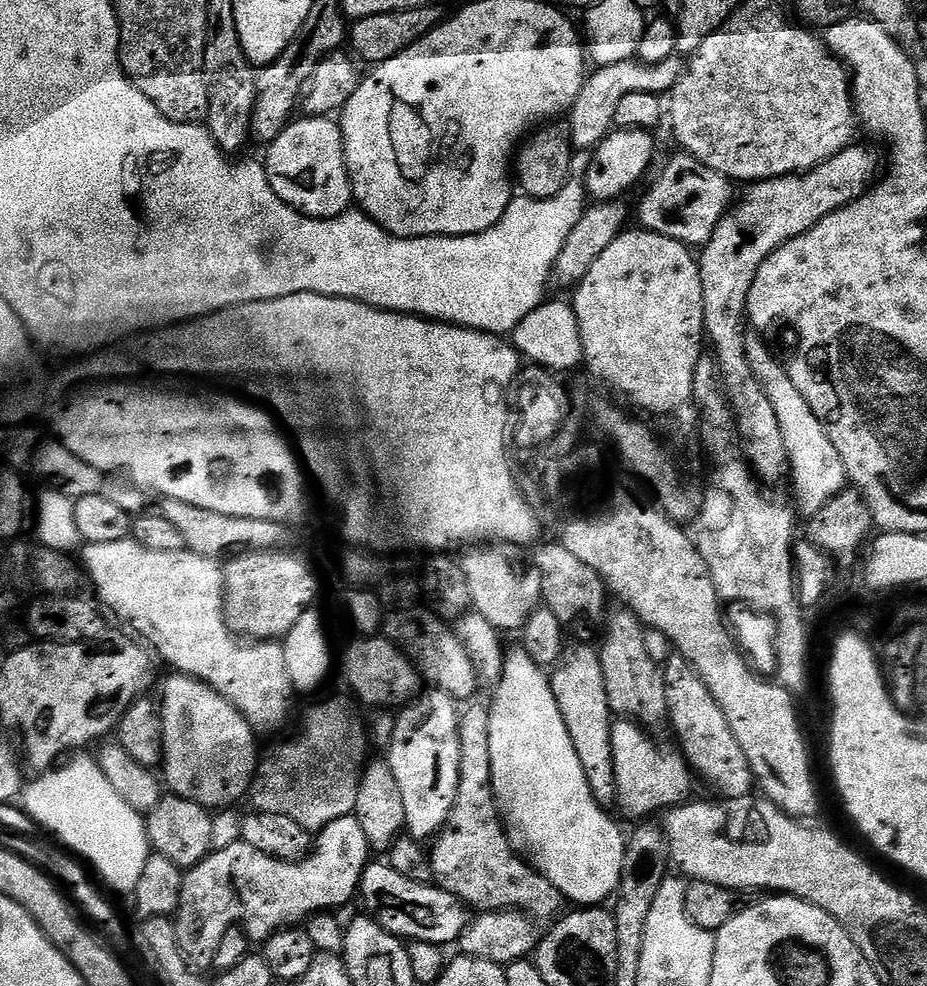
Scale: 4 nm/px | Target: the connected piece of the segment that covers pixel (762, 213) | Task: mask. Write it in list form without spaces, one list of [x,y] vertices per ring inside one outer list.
[[[853,142],[811,172],[749,183],[744,197],[729,207],[708,243],[703,245],[701,252],[704,253],[699,253],[704,330],[710,348],[716,351],[714,359],[722,375],[727,403],[734,413],[735,427],[748,436],[744,440],[743,455],[761,481],[778,479],[789,463],[778,417],[746,362],[743,338],[750,286],[758,274],[758,266],[762,266],[774,250],[818,226],[826,214],[834,214],[834,210],[842,210],[842,206],[864,195],[877,176],[875,150]]]

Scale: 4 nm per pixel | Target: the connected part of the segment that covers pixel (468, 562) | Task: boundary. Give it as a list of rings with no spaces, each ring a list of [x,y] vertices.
[[[488,542],[483,546],[472,546],[463,553],[461,564],[470,583],[473,609],[482,614],[499,632],[521,631],[529,617],[541,603],[542,580],[535,567],[529,567],[527,574],[518,572],[516,563],[520,556],[515,547],[503,542]]]

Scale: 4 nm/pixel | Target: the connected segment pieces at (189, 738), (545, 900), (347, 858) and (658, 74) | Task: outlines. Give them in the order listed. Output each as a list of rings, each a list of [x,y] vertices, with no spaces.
[[[168,674],[160,688],[158,699],[159,743],[162,745],[162,764],[164,760],[163,783],[167,791],[181,800],[190,800],[205,810],[224,810],[249,791],[252,778],[256,775],[258,755],[256,756],[257,733],[246,722],[246,718],[233,704],[226,702],[222,694],[215,692],[209,684],[194,680],[190,676]]]
[[[467,708],[463,709],[460,718],[462,758],[458,798],[452,807],[452,816],[444,825],[443,832],[435,837],[431,845],[432,852],[430,850],[435,887],[454,894],[472,910],[515,910],[537,921],[551,921],[561,915],[560,907],[565,907],[566,901],[545,876],[540,875],[512,849],[504,830],[504,821],[500,818],[500,810],[496,807],[496,795],[492,792],[488,708]]]
[[[353,814],[330,822],[315,840],[316,853],[313,856],[305,855],[295,862],[274,860],[242,842],[237,842],[213,851],[199,864],[187,869],[183,873],[184,885],[179,885],[178,888],[178,907],[174,913],[176,940],[180,943],[180,951],[185,957],[197,969],[208,970],[212,968],[212,959],[218,946],[222,946],[222,938],[226,938],[226,934],[237,926],[242,929],[249,941],[267,942],[285,930],[295,929],[311,921],[317,914],[331,913],[336,910],[332,908],[340,908],[351,900],[355,901],[360,880],[370,863],[366,833],[363,832],[358,818]]]
[[[633,58],[626,62],[614,62],[614,66],[602,66],[585,79],[582,90],[574,102],[574,106],[567,113],[566,127],[572,135],[573,149],[595,149],[600,141],[607,138],[614,128],[614,110],[618,110],[618,101],[626,98],[626,94],[638,94],[639,92],[655,92],[657,94],[671,93],[676,85],[682,64],[679,59],[673,58],[657,64],[643,64],[639,58]]]

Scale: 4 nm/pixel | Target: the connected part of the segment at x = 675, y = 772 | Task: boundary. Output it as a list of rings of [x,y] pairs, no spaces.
[[[627,718],[617,719],[612,725],[612,733],[610,734],[610,746],[614,752],[616,804],[628,816],[644,816],[640,818],[651,817],[648,815],[658,811],[659,808],[669,810],[685,803],[691,797],[688,795],[692,792],[692,780],[694,781],[694,773],[688,767],[688,761],[680,755],[675,747],[659,748],[647,735],[651,736],[641,725]]]

